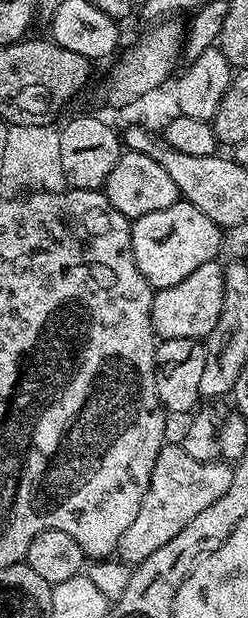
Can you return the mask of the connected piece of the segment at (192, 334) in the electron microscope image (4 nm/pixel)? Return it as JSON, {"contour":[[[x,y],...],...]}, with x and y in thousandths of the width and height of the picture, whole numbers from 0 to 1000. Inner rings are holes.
{"contour":[[[887,422],[798,429],[798,435],[782,435],[766,448],[718,455],[718,461],[649,464],[617,476],[613,529],[629,536],[633,550],[835,549],[847,532],[879,526],[879,513],[895,506],[903,435],[907,427]]]}

